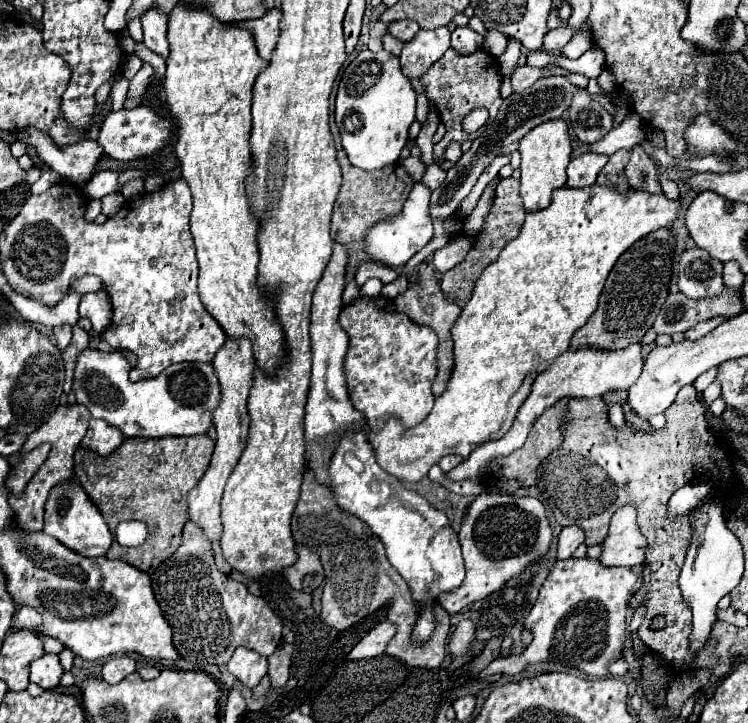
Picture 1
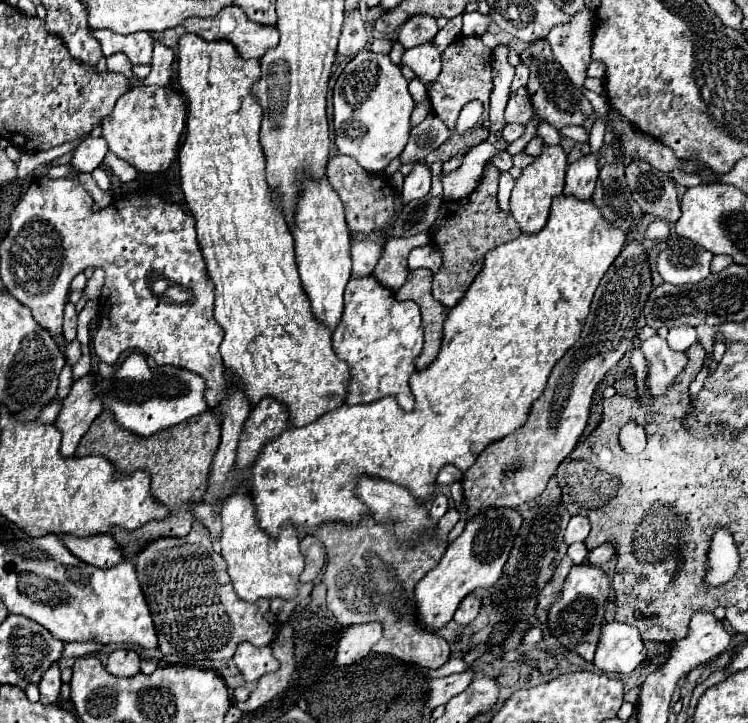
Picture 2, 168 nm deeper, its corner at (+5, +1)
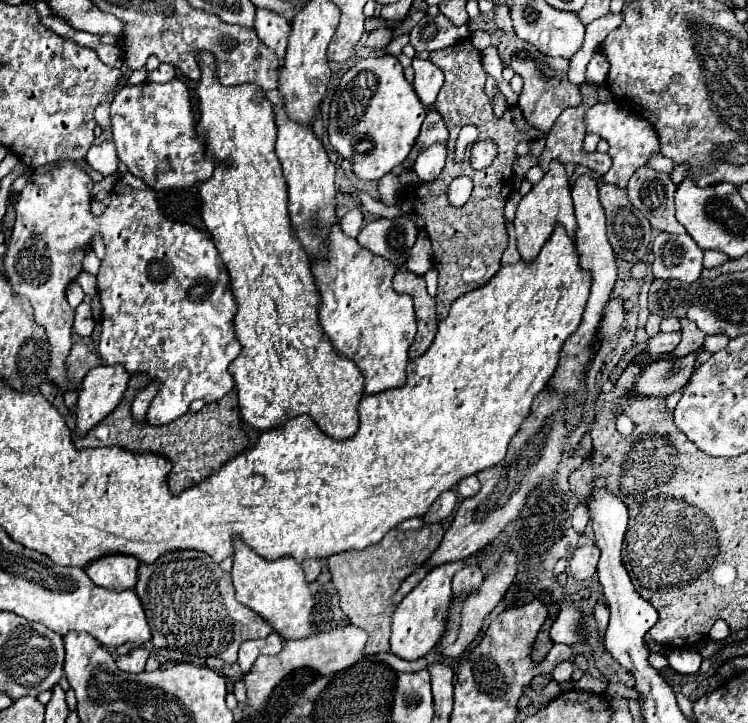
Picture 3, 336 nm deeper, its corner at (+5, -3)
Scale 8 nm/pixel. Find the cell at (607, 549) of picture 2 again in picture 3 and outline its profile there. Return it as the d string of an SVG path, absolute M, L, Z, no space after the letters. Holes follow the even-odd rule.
M595 544L577 548L569 562L573 578L591 578L597 570L597 560L599 560L599 552Z

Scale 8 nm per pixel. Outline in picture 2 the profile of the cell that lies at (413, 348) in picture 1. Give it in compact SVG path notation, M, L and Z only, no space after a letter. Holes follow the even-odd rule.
M373 276L351 278L345 288L345 308L333 332L333 350L351 370L349 394L345 404L369 404L393 394L401 408L413 408L409 376L415 372L415 358L423 348L421 312L413 300L399 302L391 290Z

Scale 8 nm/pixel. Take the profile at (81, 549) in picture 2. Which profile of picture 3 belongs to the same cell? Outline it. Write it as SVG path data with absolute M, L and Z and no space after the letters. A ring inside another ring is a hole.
M105 554L85 566L87 576L103 588L125 590L135 586L135 570L139 560L129 554Z

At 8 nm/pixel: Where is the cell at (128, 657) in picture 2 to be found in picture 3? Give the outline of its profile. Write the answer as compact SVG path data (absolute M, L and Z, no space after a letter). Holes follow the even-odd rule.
M133 648L129 654L117 658L117 666L119 666L119 670L123 670L123 672L139 674L139 672L145 670L147 658L149 658L149 650L145 650L145 648Z

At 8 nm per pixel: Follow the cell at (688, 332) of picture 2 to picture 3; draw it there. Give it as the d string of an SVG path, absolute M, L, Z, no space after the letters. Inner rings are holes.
M659 332L647 342L647 352L649 354L669 354L677 344L681 342L681 332Z

